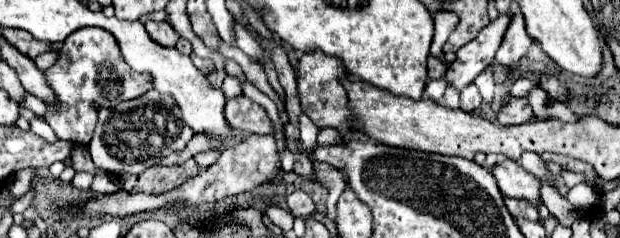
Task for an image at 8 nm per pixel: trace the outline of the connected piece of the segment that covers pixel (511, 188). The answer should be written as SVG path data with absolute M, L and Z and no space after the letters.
M502 160L490 168L494 174L498 188L502 196L512 196L512 198L524 198L532 204L540 202L540 182L536 180L534 174L526 172L518 162L514 160Z

